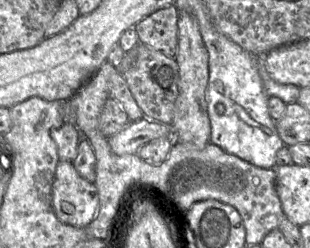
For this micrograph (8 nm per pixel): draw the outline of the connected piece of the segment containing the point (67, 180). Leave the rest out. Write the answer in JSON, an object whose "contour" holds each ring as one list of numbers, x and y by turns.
{"contour":[[60,160,52,185,52,206,66,224,85,227,93,221,99,204,98,190,76,171,71,161]]}

